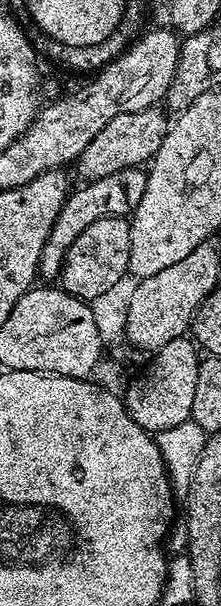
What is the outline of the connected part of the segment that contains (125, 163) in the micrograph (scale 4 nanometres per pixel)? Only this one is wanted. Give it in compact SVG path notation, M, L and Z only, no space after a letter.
M156 107L145 111L129 111L129 115L116 115L114 119L109 119L99 134L93 135L93 143L81 151L73 169L83 176L84 182L88 182L105 179L105 175L113 175L113 171L146 166L157 155L157 147L161 147L165 140L169 124L166 115L168 116L162 108Z

